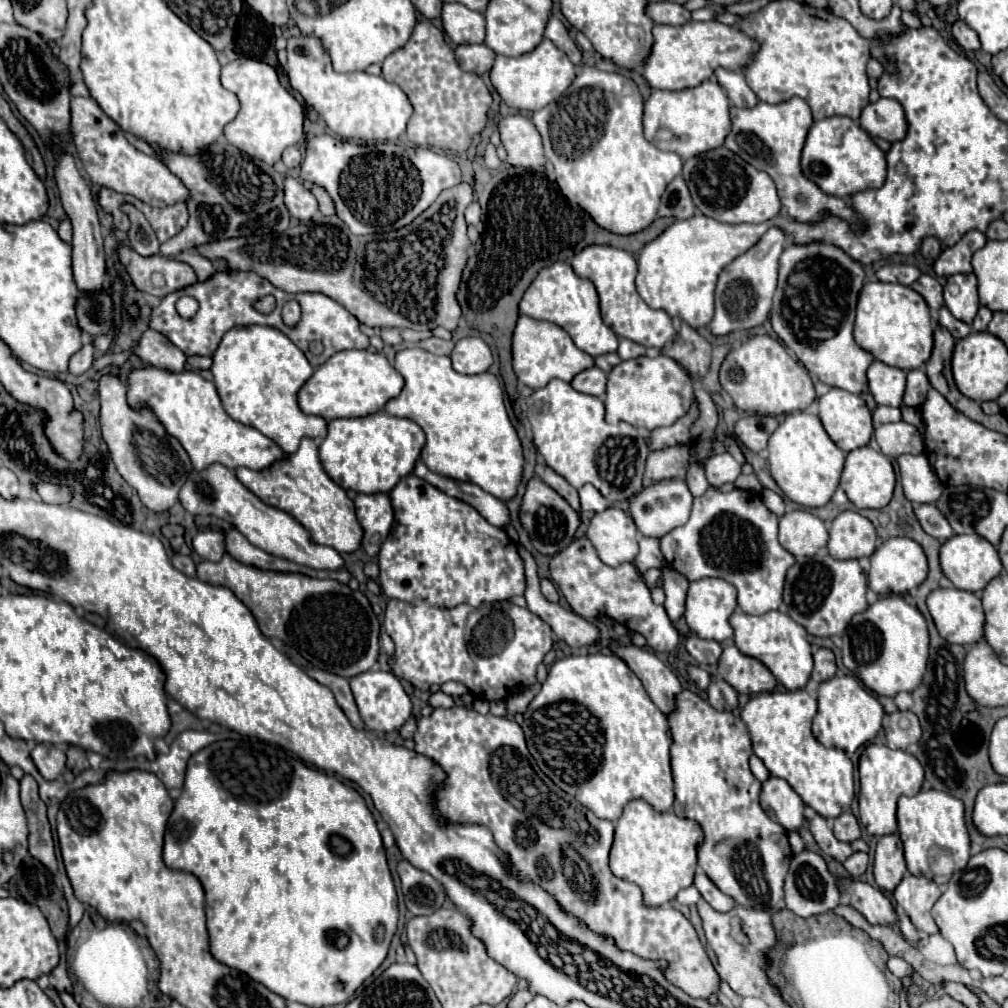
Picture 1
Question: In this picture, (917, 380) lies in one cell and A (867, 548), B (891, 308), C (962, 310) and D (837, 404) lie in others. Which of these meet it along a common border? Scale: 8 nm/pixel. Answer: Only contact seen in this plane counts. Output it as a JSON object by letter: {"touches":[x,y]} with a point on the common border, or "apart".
{"A":"apart","B":{"touches":[916,368]},"C":"apart","D":"apart"}

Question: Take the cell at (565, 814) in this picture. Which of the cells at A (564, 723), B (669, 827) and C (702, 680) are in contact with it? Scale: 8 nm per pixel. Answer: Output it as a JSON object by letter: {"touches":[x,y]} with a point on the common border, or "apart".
{"A":{"touches":[557,785]},"B":{"touches":[623,878]},"C":"apart"}

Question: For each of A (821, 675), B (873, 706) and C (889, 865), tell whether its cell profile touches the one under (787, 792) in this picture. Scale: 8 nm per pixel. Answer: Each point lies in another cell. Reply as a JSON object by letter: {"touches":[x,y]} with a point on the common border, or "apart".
{"A":"apart","B":"apart","C":"apart"}

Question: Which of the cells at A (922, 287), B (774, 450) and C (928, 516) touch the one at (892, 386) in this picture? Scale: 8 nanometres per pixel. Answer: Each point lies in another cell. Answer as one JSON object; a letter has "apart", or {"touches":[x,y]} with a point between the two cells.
{"A":"apart","B":"apart","C":"apart"}

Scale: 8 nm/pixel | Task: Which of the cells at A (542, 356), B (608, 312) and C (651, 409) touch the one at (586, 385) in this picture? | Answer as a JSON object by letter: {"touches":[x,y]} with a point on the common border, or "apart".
{"A":{"touches":[580,370]},"B":"apart","C":{"touches":[605,386]}}

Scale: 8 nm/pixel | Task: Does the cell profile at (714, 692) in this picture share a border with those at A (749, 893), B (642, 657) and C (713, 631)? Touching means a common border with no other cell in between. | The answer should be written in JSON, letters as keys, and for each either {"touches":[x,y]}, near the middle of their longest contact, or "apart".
{"A":{"touches":[717,707]},"B":"apart","C":"apart"}

